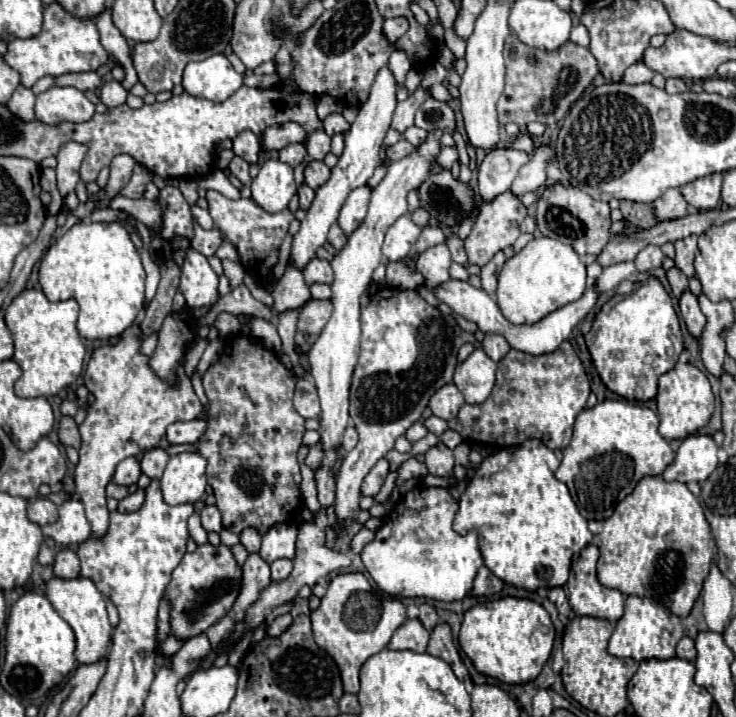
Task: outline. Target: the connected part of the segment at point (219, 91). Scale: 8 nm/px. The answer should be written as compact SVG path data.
M214 55L206 61L186 65L182 85L184 91L194 97L204 97L220 103L242 87L242 75L234 71L226 55Z

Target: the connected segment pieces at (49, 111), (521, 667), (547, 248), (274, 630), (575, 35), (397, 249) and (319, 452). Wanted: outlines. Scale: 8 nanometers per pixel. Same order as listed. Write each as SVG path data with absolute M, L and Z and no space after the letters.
M50 87L36 97L36 119L46 125L84 123L96 113L92 101L74 87Z
M504 597L468 609L458 641L478 673L502 683L524 685L534 681L548 661L554 643L554 625L542 605L528 599Z
M550 237L532 239L520 253L510 257L498 275L498 305L502 315L514 325L532 325L552 311L576 301L586 289L586 267L580 257L560 241Z
M290 613L276 617L276 619L272 621L272 625L268 627L268 635L272 635L272 637L278 637L280 633L284 633L284 631L290 627L290 623L292 623L292 615L290 615Z
M576 25L572 27L572 35L570 35L570 41L580 45L580 47L588 47L590 43L590 35L588 35L588 29L584 25Z
M402 215L386 233L382 255L388 261L400 261L408 255L412 243L418 239L420 227L416 227L408 215Z
M318 441L316 445L310 447L308 457L306 457L306 465L308 465L312 471L318 471L318 469L322 467L324 455L326 455L326 453L324 453L324 445L322 445L322 441Z

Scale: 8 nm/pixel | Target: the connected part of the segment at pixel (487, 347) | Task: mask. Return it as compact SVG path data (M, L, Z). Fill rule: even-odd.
M488 333L484 337L484 341L482 341L482 349L492 361L500 361L510 351L510 345L508 345L508 341L502 335Z

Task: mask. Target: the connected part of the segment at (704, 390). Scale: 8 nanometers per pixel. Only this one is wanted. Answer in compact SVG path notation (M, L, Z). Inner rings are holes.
M676 363L674 369L670 369L660 377L656 403L658 403L658 417L660 417L658 431L666 441L686 439L694 435L710 421L714 413L714 393L710 389L710 383L706 375L690 363Z

